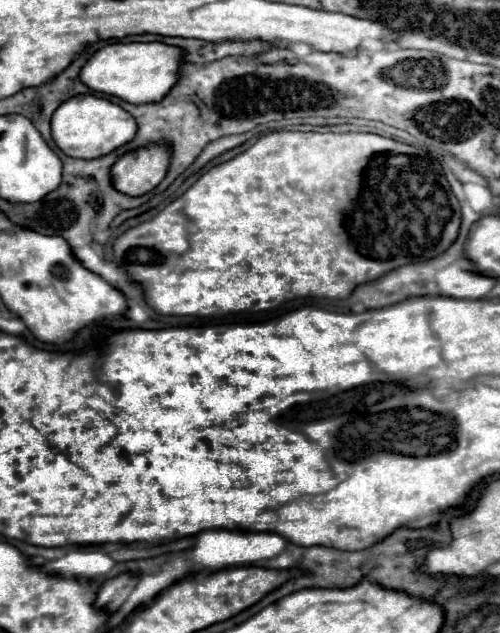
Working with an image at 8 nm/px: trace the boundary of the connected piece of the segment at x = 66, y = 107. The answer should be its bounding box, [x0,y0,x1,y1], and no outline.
[51,94,137,160]

